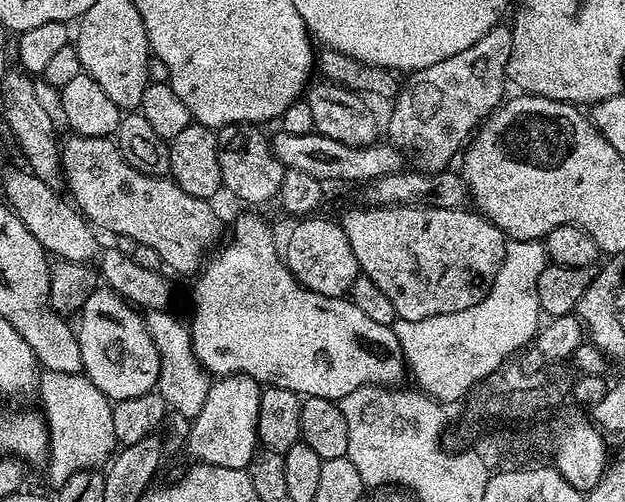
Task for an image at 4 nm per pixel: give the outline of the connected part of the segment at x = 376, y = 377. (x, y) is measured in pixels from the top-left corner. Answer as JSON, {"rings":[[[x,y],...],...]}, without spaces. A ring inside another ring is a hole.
{"rings":[[[241,216],[235,223],[235,232],[232,233],[231,240],[227,244],[225,243],[204,262],[197,278],[194,280],[194,282],[196,281],[195,288],[191,291],[191,299],[195,302],[195,308],[191,311],[191,319],[189,318],[191,340],[193,341],[195,356],[199,358],[199,365],[207,372],[208,376],[248,375],[250,379],[256,379],[261,385],[289,389],[300,397],[312,395],[313,397],[325,397],[332,401],[344,399],[346,395],[353,393],[353,389],[376,385],[395,387],[402,384],[399,382],[402,381],[403,374],[405,376],[408,374],[409,368],[403,362],[403,350],[395,336],[394,326],[377,325],[377,321],[372,321],[370,317],[365,317],[365,313],[361,313],[361,309],[357,309],[357,305],[353,305],[350,298],[334,299],[333,297],[325,297],[324,295],[313,293],[308,287],[301,286],[295,280],[295,276],[292,275],[286,262],[281,258],[280,248],[279,251],[275,248],[275,239],[271,236],[271,231],[267,228],[267,223],[261,216]]]}

